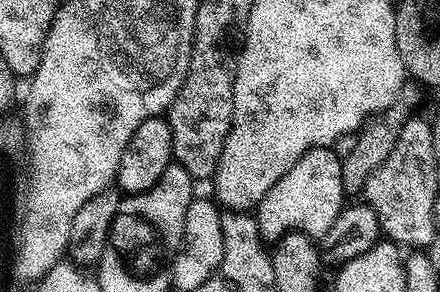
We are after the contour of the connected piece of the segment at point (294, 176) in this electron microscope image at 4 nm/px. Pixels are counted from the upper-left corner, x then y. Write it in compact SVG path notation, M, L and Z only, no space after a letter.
M313 146L268 188L268 196L258 202L256 217L262 237L273 244L287 232L300 230L309 238L321 240L328 228L336 224L336 216L340 216L346 197L342 187L342 160L331 147Z

